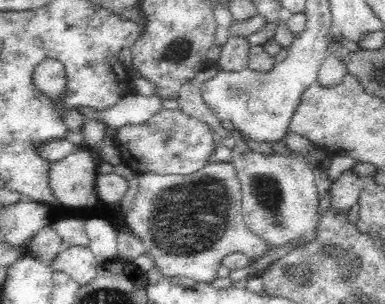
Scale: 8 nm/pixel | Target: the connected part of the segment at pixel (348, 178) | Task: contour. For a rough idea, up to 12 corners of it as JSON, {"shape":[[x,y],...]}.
{"shape":[[345,171],[329,189],[329,207],[351,213],[367,179]]}

